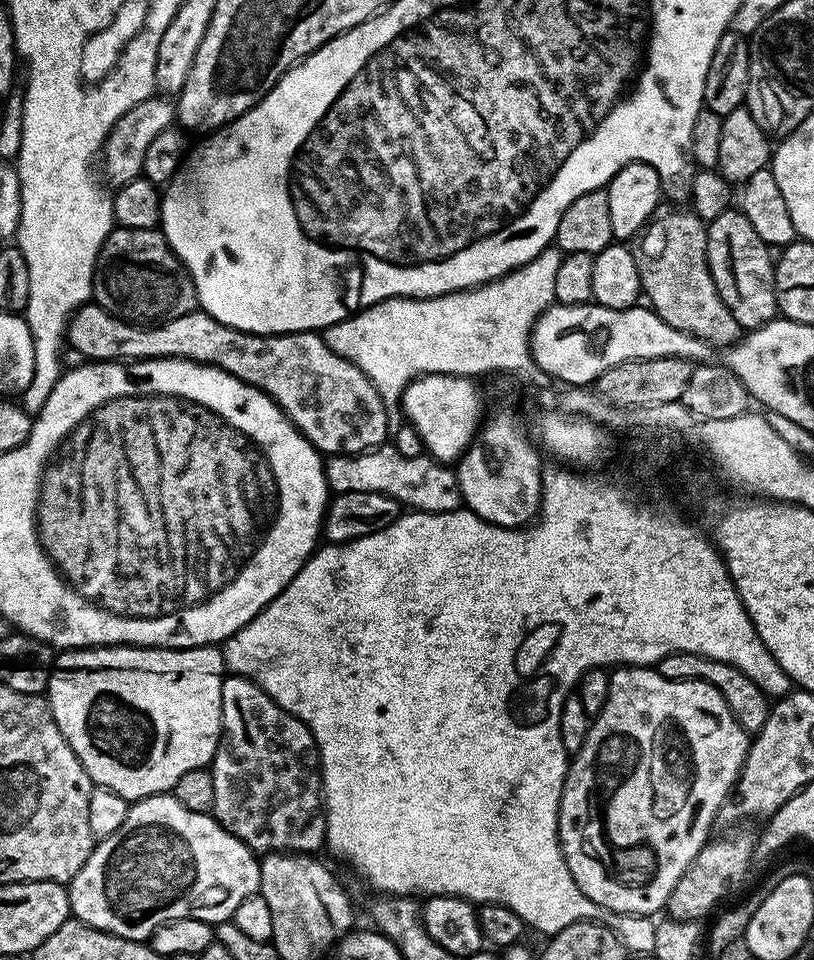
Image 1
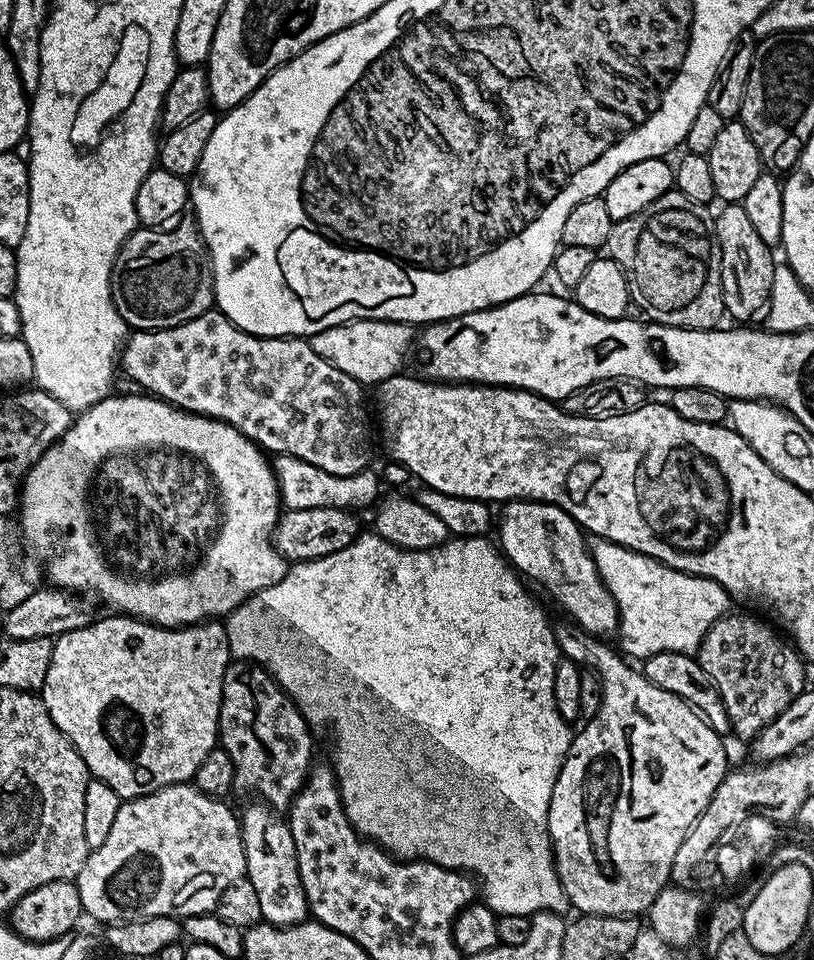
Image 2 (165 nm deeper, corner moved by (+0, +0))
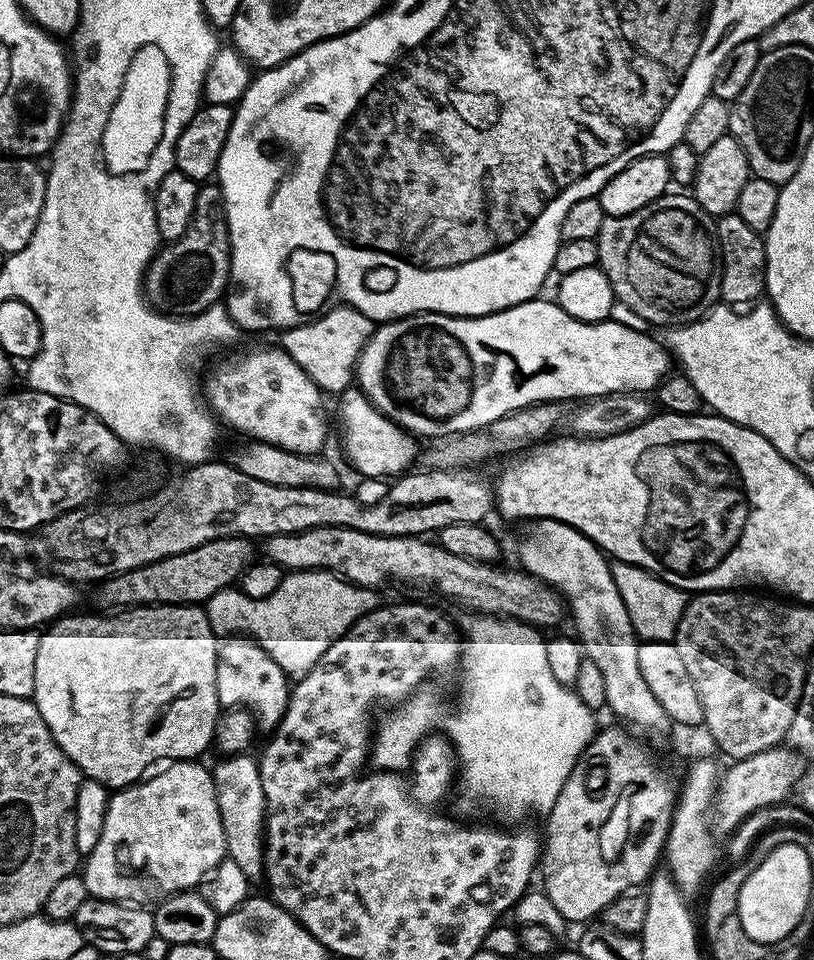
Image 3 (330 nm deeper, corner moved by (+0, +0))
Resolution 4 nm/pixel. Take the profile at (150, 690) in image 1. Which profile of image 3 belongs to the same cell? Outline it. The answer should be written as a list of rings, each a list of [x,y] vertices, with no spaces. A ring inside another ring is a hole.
[[[157,604],[150,608],[129,608],[121,611],[119,614],[100,614],[104,616],[76,615],[77,614],[68,614],[63,618],[57,619],[55,623],[47,629],[49,632],[47,633],[45,631],[43,635],[41,635],[40,641],[38,642],[38,662],[34,662],[34,690],[32,691],[31,699],[36,701],[38,710],[42,714],[42,718],[50,730],[54,742],[58,742],[60,749],[76,763],[77,768],[80,769],[81,773],[83,773],[87,779],[102,782],[110,790],[119,790],[128,787],[130,784],[137,783],[137,781],[149,771],[149,769],[147,770],[148,764],[154,763],[155,760],[164,760],[160,762],[192,762],[200,758],[200,755],[202,755],[207,748],[211,749],[213,747],[212,735],[214,734],[214,726],[216,725],[216,719],[218,719],[222,711],[222,705],[218,698],[218,690],[216,689],[216,650],[218,647],[218,637],[216,633],[213,632],[210,622],[208,621],[208,613],[203,607],[193,606],[191,604]]]

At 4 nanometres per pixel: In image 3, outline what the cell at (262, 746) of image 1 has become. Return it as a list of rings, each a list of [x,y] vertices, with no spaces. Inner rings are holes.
[[[239,634],[227,637],[217,647],[216,689],[225,709],[244,708],[252,715],[252,720],[261,733],[275,733],[288,709],[289,677],[280,669],[278,662],[274,662],[274,658],[270,658],[270,654],[262,650],[260,644]]]

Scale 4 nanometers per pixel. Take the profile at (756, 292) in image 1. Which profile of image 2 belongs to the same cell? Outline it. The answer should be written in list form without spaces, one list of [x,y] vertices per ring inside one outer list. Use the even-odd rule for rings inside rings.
[[[728,202],[720,213],[715,213],[716,241],[720,247],[720,269],[722,270],[722,298],[724,310],[736,322],[752,322],[755,316],[765,315],[770,290],[774,282],[777,261],[772,260],[773,249],[762,238],[746,215],[743,203]]]

